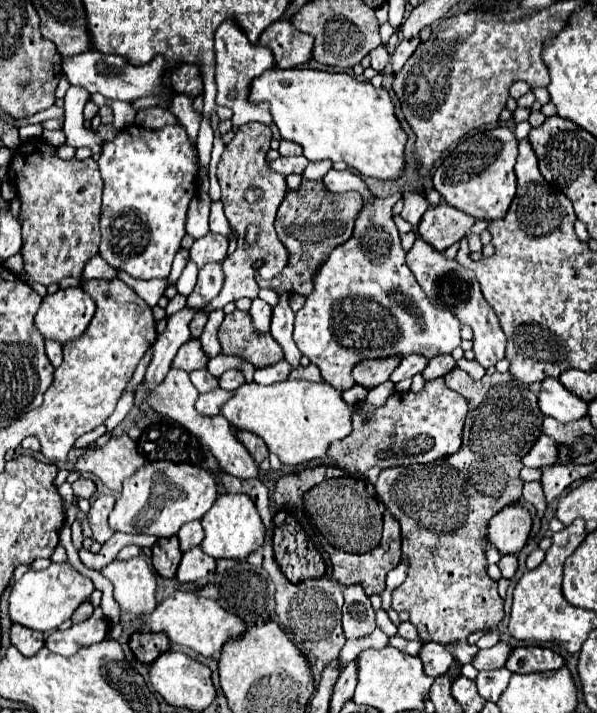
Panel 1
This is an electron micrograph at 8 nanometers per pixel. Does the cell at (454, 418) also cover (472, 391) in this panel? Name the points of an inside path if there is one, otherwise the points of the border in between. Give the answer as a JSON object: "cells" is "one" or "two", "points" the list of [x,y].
{"cells":"two","points":[[424,464],[453,455],[453,453],[459,451],[462,445],[462,432],[468,413],[468,403],[463,395],[453,391],[445,383],[444,378]]}

